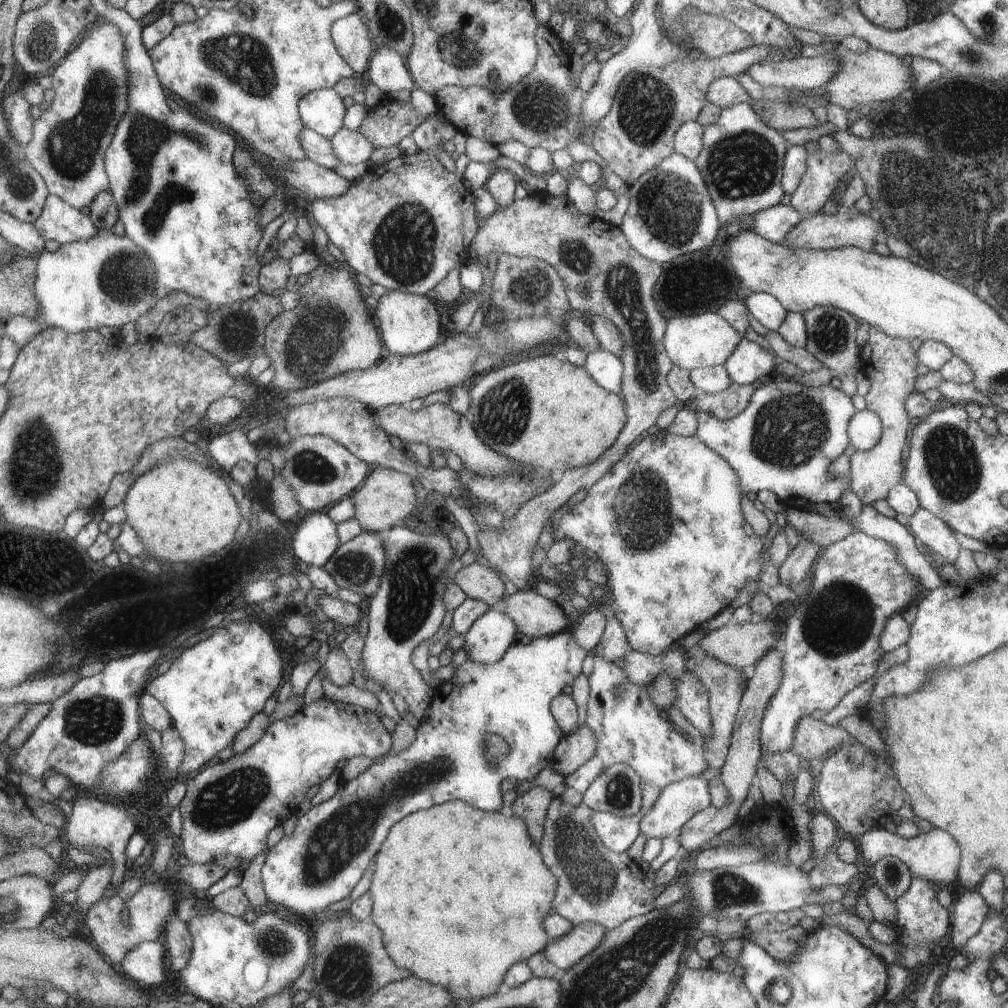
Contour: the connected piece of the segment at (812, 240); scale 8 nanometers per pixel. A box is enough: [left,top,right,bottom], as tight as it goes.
[779,206,880,250]

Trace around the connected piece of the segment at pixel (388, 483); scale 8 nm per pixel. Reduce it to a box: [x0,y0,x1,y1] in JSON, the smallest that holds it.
[354,467,416,533]

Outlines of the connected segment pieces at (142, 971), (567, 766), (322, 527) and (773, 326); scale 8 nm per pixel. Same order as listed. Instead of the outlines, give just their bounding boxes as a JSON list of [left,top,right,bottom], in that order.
[[120,941,168,986],[553,724,596,775],[292,512,339,567],[745,292,788,331]]

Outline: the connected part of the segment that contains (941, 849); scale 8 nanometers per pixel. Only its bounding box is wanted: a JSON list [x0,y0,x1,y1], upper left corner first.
[856,827,961,890]

